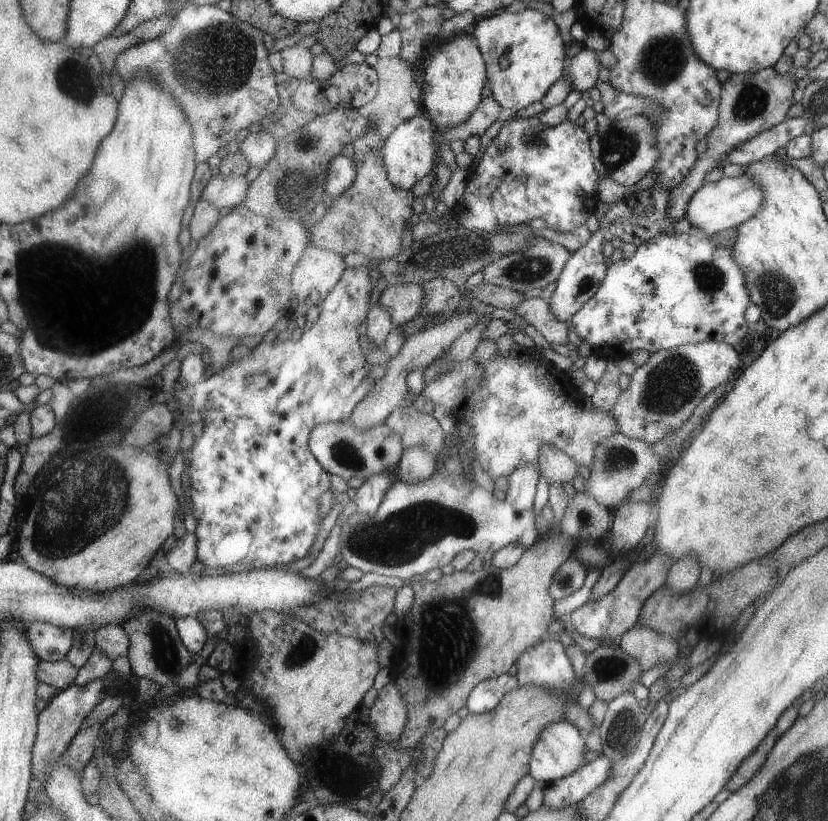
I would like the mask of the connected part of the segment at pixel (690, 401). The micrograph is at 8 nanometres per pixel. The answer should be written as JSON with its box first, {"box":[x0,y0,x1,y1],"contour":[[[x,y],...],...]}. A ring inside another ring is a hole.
{"box":[612,341,739,445],"contour":[[[718,341],[690,343],[650,353],[648,362],[636,367],[628,387],[621,391],[612,407],[612,416],[619,421],[619,432],[651,445],[672,436],[708,392],[722,383],[731,384],[739,364],[737,350]]]}

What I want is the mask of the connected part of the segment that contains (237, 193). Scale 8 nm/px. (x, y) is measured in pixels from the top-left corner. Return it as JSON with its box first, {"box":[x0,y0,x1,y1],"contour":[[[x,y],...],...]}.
{"box":[199,173,248,209],"contour":[[[220,173],[209,179],[199,198],[205,198],[206,202],[213,204],[217,209],[233,209],[244,200],[248,185],[244,175],[224,176]]]}

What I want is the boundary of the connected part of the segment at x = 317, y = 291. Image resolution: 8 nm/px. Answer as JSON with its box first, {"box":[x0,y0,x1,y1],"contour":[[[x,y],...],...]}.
{"box":[291,243,346,306],"contour":[[[310,243],[291,275],[297,301],[308,306],[320,305],[346,270],[342,255]]]}

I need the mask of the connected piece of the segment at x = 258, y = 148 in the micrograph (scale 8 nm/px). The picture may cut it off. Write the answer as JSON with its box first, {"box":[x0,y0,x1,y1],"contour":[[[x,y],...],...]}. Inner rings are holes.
{"box":[239,130,277,168],"contour":[[[265,130],[248,133],[246,139],[239,144],[239,151],[247,158],[250,166],[262,168],[274,156],[277,139]]]}

